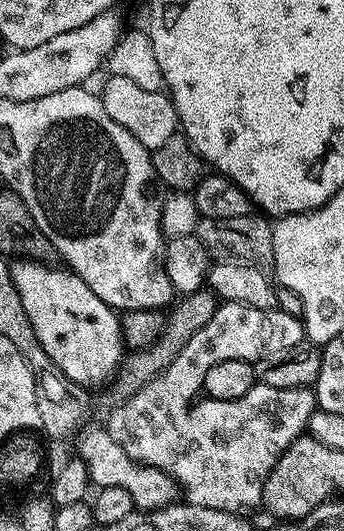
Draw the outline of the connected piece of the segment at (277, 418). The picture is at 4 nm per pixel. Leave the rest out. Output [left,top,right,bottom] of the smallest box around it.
[107,303,316,515]

